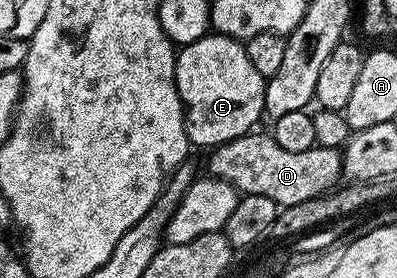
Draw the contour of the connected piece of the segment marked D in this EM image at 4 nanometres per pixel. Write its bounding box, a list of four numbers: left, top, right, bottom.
[208,130,342,206]

